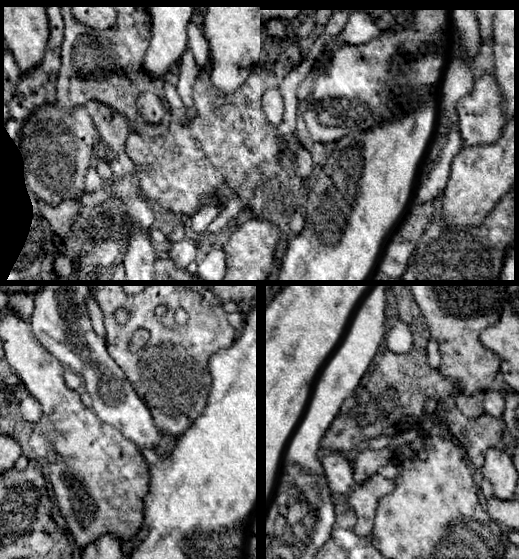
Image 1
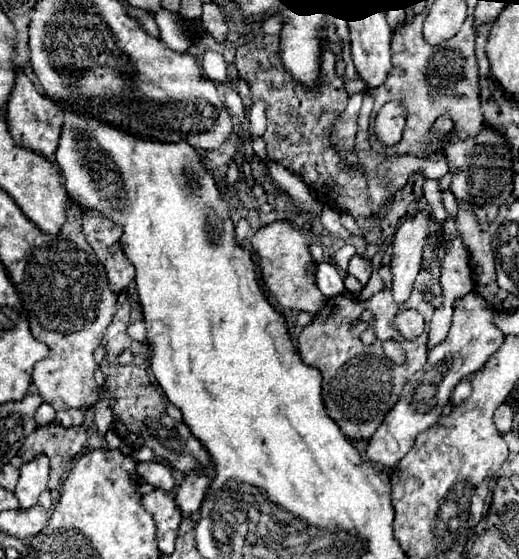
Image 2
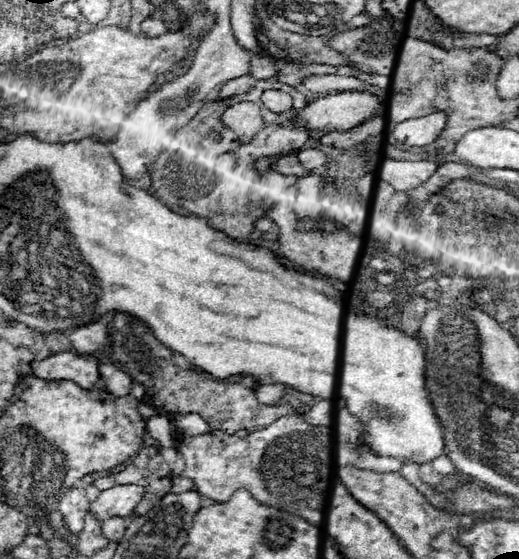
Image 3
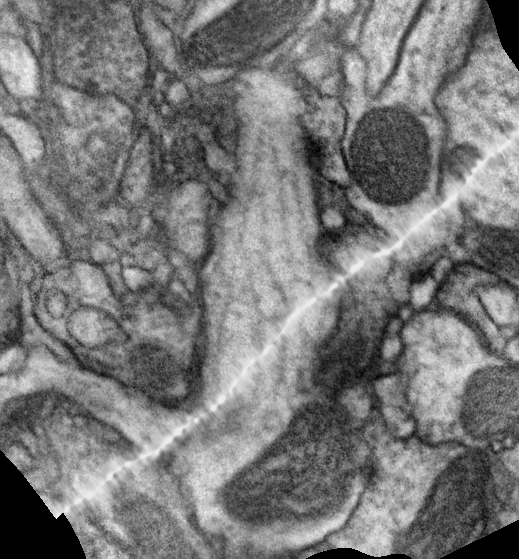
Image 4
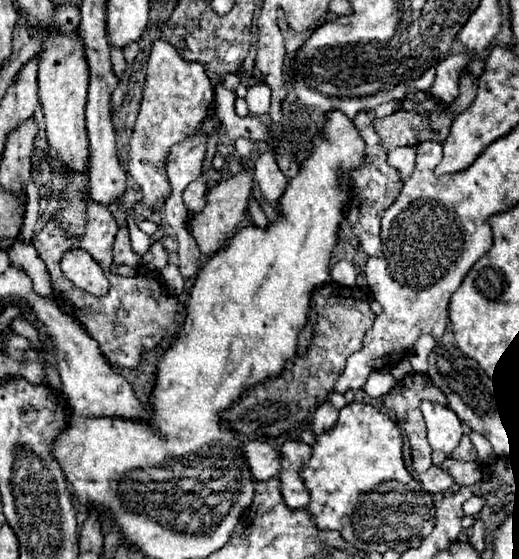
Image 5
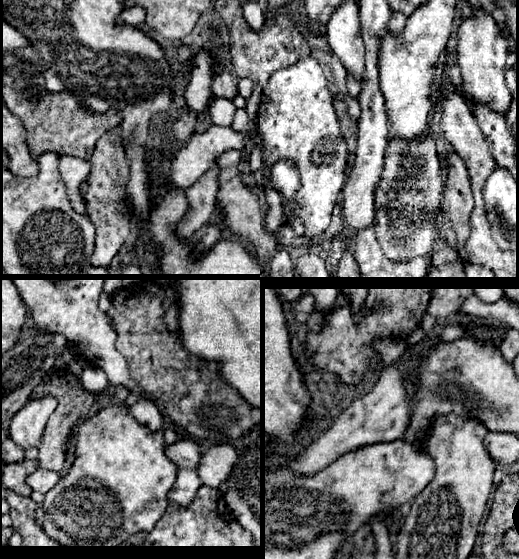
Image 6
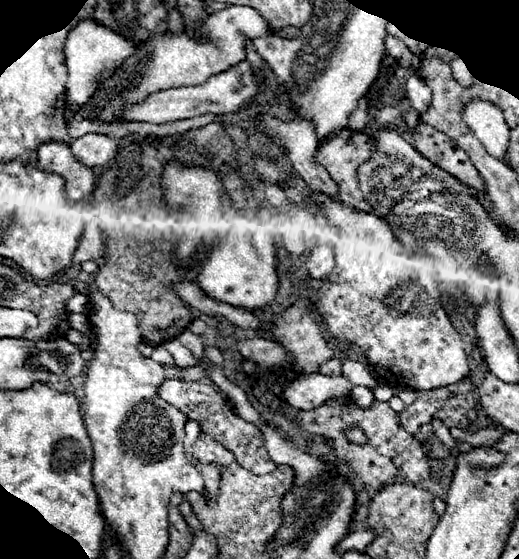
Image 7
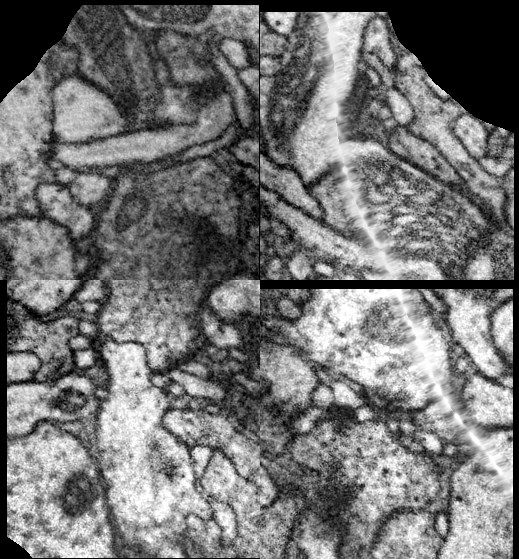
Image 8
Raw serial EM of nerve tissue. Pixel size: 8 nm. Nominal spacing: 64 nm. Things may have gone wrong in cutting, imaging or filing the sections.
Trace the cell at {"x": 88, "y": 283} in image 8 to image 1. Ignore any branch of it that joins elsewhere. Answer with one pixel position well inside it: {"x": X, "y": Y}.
{"x": 366, "y": 466}

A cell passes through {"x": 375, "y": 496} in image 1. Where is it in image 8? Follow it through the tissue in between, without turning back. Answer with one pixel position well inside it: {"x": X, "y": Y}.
{"x": 56, "y": 203}

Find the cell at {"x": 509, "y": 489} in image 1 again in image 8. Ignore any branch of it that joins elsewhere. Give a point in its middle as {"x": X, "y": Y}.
{"x": 12, "y": 368}

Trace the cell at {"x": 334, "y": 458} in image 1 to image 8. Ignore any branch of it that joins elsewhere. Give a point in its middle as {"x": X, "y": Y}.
{"x": 86, "y": 190}

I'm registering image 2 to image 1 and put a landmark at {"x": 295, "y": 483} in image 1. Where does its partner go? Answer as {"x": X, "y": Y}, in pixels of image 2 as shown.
{"x": 228, "y": 499}

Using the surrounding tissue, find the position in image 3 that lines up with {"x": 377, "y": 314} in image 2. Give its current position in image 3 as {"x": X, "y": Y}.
{"x": 253, "y": 150}

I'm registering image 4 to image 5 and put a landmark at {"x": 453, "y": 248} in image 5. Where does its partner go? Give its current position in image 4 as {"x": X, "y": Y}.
{"x": 419, "y": 145}

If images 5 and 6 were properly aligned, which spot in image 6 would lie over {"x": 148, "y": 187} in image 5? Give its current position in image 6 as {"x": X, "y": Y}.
{"x": 323, "y": 198}

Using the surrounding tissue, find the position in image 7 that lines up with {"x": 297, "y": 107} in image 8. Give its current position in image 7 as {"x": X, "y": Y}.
{"x": 313, "y": 72}

